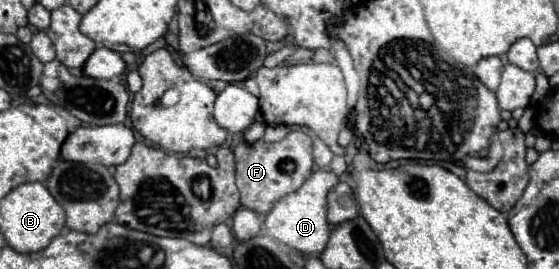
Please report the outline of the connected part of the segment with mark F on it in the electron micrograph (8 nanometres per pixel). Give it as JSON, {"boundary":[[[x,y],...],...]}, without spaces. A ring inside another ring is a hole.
{"boundary":[[[294,130],[284,140],[274,144],[266,140],[238,142],[238,146],[234,148],[234,160],[236,160],[236,186],[240,190],[240,204],[266,216],[280,198],[298,190],[312,174],[314,170],[312,138],[300,130]],[[286,160],[294,164],[294,170],[282,170],[282,164]]]}

